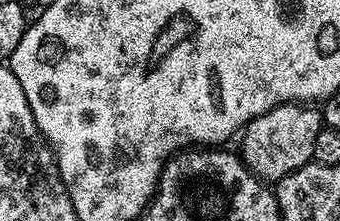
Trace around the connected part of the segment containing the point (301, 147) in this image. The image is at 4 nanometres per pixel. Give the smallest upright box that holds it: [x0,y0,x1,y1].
[239,102,323,184]

